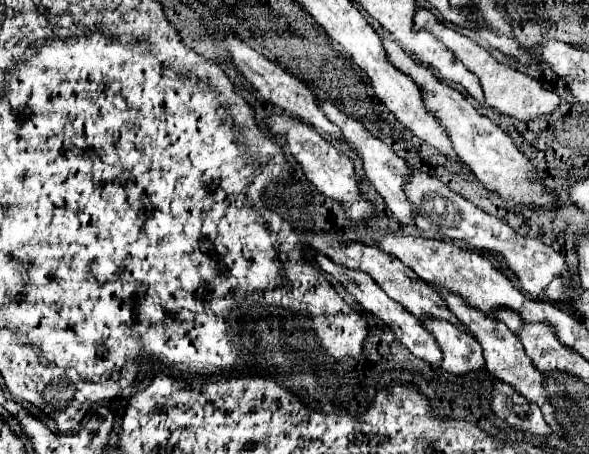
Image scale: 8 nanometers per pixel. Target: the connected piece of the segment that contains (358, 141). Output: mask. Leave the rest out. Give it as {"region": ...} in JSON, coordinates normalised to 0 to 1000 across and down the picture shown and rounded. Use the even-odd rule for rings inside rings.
{"region":[[[545,220],[545,225],[542,225],[542,238],[552,247],[552,256],[555,256],[565,273],[572,273],[572,278],[579,282],[579,291],[582,291],[582,300],[586,300],[586,313],[596,317],[596,322],[610,335],[610,344],[613,344],[613,352],[616,352],[616,370],[620,370],[623,392],[630,396],[630,405],[637,410],[637,419],[654,436],[657,458],[671,471],[671,480],[674,480],[677,489],[684,489],[688,498],[705,498],[701,454],[698,454],[698,445],[691,445],[691,432],[684,427],[684,410],[691,405],[691,392],[698,392],[698,383],[701,383],[701,374],[691,366],[691,357],[688,357],[684,348],[677,348],[677,344],[674,344],[657,317],[650,317],[643,304],[630,300],[610,264],[582,251],[582,247],[572,242],[562,225]]]}

